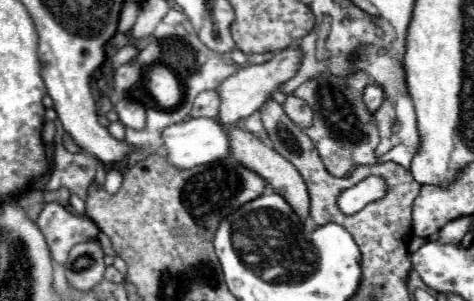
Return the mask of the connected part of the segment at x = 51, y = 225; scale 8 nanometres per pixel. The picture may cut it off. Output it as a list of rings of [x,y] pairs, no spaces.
[[[46,203],[38,223],[44,225],[44,237],[52,251],[52,259],[60,265],[68,261],[68,253],[76,243],[96,239],[98,227],[86,215],[72,215],[60,203]]]

